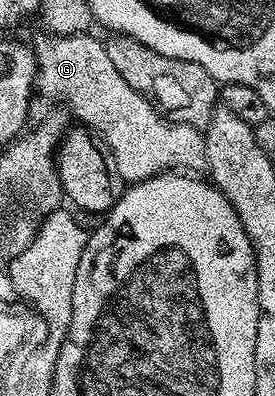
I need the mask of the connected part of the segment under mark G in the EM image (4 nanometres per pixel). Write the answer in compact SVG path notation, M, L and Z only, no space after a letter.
M45 35L33 42L38 61L36 89L50 97L66 97L69 112L85 128L95 132L116 159L123 182L133 183L171 171L202 171L206 168L206 138L201 128L163 119L150 100L140 95L112 67L105 44L94 35L67 37Z

